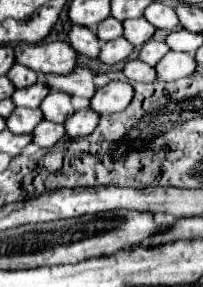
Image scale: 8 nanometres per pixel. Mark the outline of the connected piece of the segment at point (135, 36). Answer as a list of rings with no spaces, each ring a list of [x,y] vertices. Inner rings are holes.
[[[145,18],[125,20],[125,22],[123,22],[123,28],[125,28],[123,36],[125,36],[135,48],[147,44],[147,42],[153,38],[153,34],[155,34],[155,26],[153,26],[151,22],[147,22]]]

